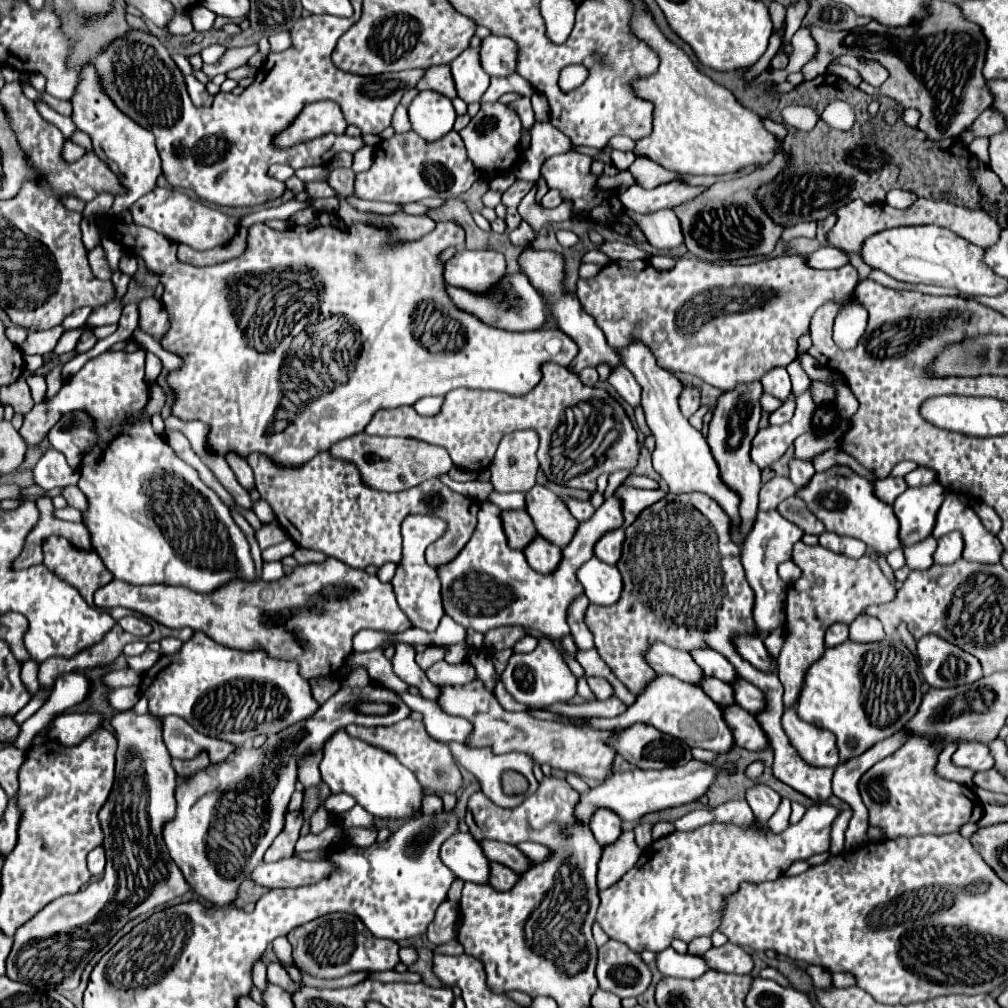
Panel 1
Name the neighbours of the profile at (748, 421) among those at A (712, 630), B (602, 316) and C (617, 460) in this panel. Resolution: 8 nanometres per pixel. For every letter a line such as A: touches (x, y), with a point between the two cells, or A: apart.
A: touches (733, 539)
B: touches (741, 381)
C: apart

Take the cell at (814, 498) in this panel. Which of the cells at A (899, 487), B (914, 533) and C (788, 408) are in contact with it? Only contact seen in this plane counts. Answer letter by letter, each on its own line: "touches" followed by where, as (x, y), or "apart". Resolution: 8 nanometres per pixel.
A: touches (878, 496)
B: touches (897, 526)
C: apart

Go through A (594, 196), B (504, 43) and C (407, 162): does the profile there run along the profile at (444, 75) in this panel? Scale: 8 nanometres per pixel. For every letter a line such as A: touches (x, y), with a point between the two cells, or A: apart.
A: apart
B: apart
C: apart

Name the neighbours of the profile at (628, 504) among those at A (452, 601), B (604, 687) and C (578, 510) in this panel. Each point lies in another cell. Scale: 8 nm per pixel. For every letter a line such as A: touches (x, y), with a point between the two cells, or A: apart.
A: touches (621, 507)
B: apart
C: apart

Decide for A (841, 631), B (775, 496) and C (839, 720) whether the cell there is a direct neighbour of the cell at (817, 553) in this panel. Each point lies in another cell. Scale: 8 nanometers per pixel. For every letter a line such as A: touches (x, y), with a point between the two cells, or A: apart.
A: touches (828, 628)
B: apart
C: touches (805, 675)

